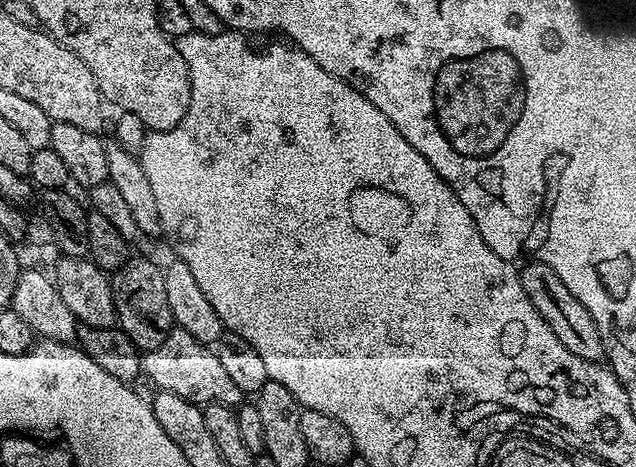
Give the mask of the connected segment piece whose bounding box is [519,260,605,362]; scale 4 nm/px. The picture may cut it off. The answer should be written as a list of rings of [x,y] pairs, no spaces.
[[[537,260],[525,264],[528,265],[519,269],[522,290],[526,290],[526,298],[530,298],[534,310],[538,310],[538,314],[542,314],[542,318],[550,326],[550,330],[554,330],[554,334],[558,334],[558,342],[562,342],[562,346],[566,346],[566,350],[570,350],[570,354],[578,354],[578,358],[593,362],[603,361],[605,355],[602,334],[598,334],[598,326],[594,322],[594,318],[590,318],[590,310],[586,310],[586,306],[582,306],[582,302],[578,302],[578,298],[574,298],[574,294],[570,294],[570,290],[562,282],[562,278],[558,278],[558,274],[554,274],[554,270],[550,270],[550,266]]]

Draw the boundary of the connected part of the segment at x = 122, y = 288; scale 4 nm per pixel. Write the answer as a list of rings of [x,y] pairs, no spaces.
[[[129,258],[122,267],[111,273],[112,293],[114,294],[114,306],[116,307],[116,324],[134,342],[134,346],[140,349],[141,353],[154,350],[166,342],[168,333],[174,327],[174,321],[170,314],[170,302],[166,299],[166,282],[164,281],[164,268],[156,265],[152,258]]]

